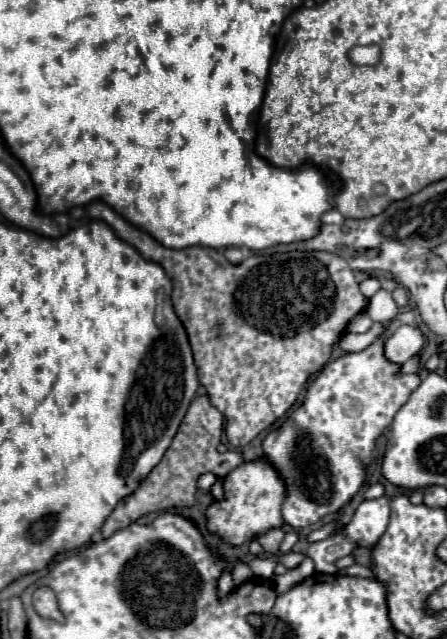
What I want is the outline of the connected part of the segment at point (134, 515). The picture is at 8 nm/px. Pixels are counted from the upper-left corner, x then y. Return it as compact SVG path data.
M197 396L185 418L183 424L179 426L171 448L165 452L163 460L149 472L149 476L139 484L139 488L121 500L117 508L111 512L111 516L105 520L101 528L101 536L109 538L113 532L127 528L129 524L137 522L141 516L157 510L171 510L171 508L185 508L195 504L195 488L197 488L197 478L205 472L213 472L217 476L227 476L233 468L237 468L243 462L241 452L217 452L217 444L221 440L223 432L223 416L221 412L209 404L207 396Z

